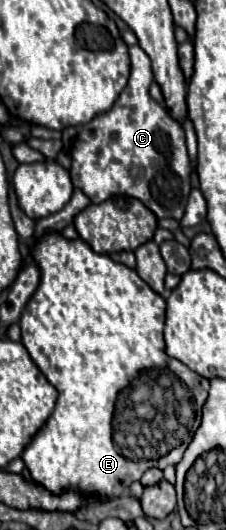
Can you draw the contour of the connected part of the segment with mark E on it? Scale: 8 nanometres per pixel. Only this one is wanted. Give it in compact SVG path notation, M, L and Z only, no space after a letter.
M57 231L41 235L31 247L31 257L41 269L41 281L19 321L21 343L47 381L59 391L59 399L49 421L29 441L21 459L31 479L51 493L71 487L115 499L133 481L139 481L147 469L165 469L183 457L191 435L201 423L201 405L209 381L195 371L189 373L187 365L165 353L165 301L145 285L137 271L115 263L107 255L93 253L85 241L65 239Z

